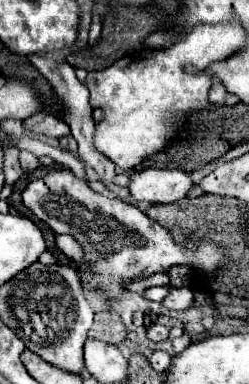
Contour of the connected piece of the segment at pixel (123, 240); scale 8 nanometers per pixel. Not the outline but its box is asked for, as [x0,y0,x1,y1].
[23,170,225,300]

